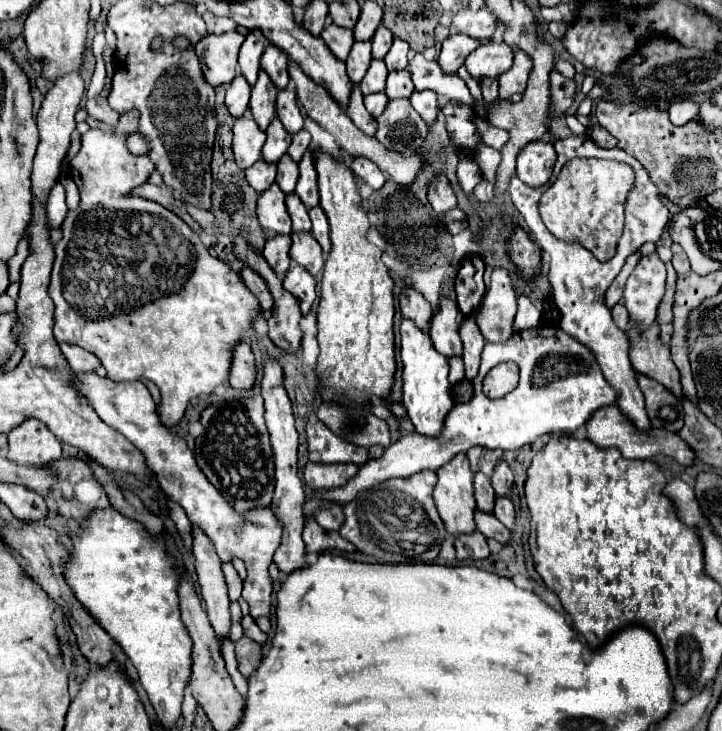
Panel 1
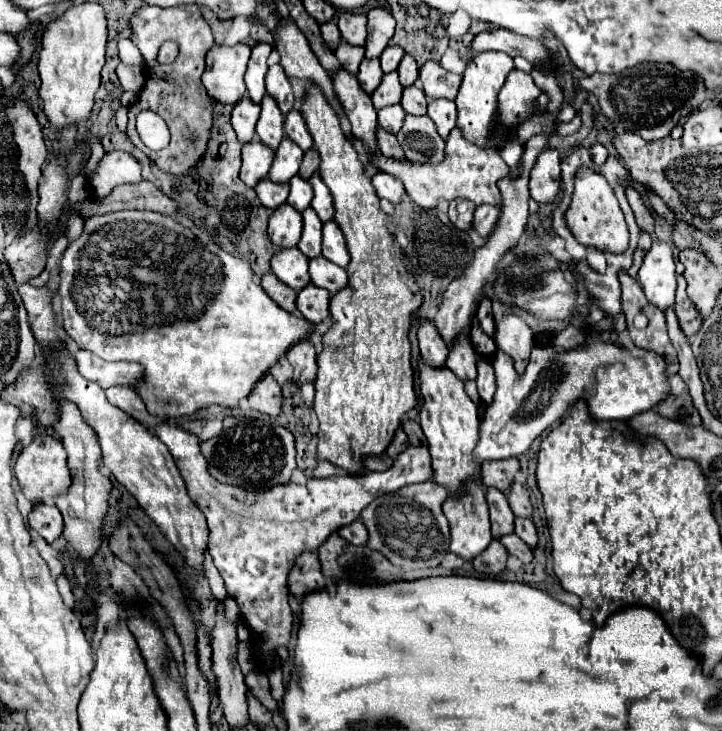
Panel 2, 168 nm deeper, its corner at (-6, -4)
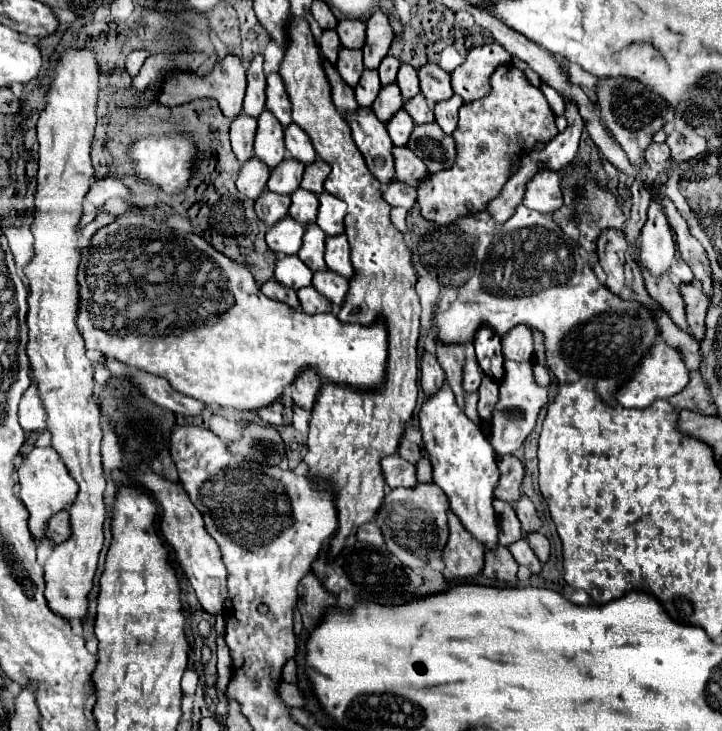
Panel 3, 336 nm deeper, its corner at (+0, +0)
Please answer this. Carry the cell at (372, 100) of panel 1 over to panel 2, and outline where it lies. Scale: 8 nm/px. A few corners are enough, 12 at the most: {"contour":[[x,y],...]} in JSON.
{"contour":[[402,105],[378,111],[380,127],[394,135],[404,125]]}

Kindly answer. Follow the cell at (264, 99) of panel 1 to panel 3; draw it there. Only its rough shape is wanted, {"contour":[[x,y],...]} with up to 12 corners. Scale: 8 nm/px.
{"contour":[[258,117],[254,155],[274,169],[286,157],[284,127]]}

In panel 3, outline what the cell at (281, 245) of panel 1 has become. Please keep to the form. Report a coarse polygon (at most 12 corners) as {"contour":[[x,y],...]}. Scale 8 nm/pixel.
{"contour":[[278,255],[274,277],[286,287],[310,285],[312,271],[296,255]]}

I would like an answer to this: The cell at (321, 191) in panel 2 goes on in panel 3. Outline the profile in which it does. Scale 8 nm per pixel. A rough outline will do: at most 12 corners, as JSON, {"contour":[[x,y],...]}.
{"contour":[[318,195],[316,225],[326,235],[344,233],[346,203]]}

